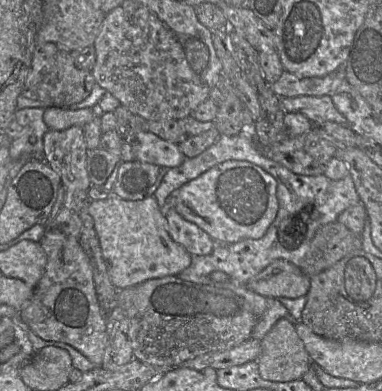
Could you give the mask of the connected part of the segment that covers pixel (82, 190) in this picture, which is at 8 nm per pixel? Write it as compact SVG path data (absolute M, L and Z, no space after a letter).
M72 126L61 131L50 129L44 135L43 160L59 174L62 185L66 191L64 203L56 219L47 229L60 231L65 235L78 239L80 238L82 229L80 210L82 206L90 200L88 190L91 182L86 168L87 150L83 127Z

